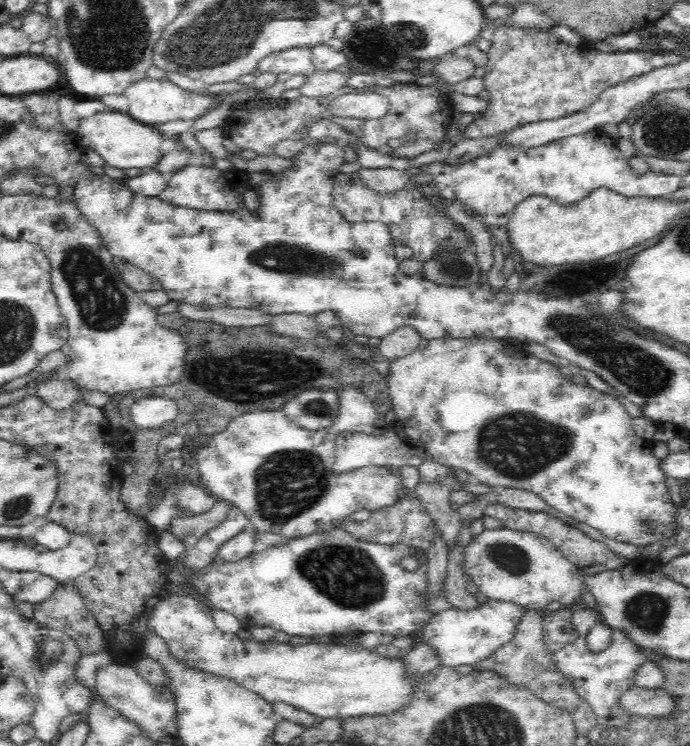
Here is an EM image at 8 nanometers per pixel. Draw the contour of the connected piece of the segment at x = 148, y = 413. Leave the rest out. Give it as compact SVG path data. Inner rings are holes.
M144 398L138 400L130 410L132 422L145 429L161 427L174 420L176 404L168 398Z

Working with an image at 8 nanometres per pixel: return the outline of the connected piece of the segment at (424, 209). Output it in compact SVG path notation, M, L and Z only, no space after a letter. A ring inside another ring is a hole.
M338 173L333 182L331 195L333 208L344 220L352 222L352 224L383 222L390 229L393 245L407 246L412 251L413 258L420 263L426 262L428 258L434 258L432 254L438 247L465 245L462 226L453 222L442 212L442 209L435 212L434 205L428 202L428 199L413 184L410 184L405 190L397 191L392 196L380 196L366 188L359 180L357 173Z

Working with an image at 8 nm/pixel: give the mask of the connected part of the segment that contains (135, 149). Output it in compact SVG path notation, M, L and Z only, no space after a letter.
M108 110L97 112L86 118L79 118L79 125L74 133L80 146L96 152L110 168L151 170L161 157L159 148L162 133L153 127L136 122L127 112Z

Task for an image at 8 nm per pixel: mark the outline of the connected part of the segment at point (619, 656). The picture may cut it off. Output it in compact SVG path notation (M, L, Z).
M611 627L610 646L598 654L592 654L585 643L585 637L580 635L572 643L563 644L561 649L551 653L554 666L566 680L569 680L576 694L586 701L594 711L598 723L607 727L626 726L629 716L617 707L617 698L628 687L634 686L634 669L645 660L626 633Z

